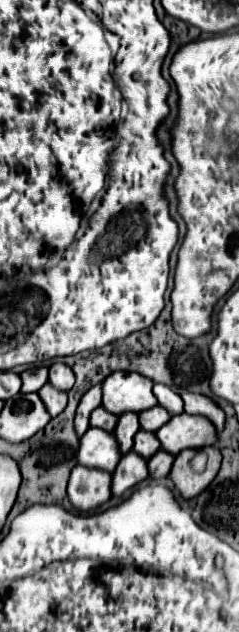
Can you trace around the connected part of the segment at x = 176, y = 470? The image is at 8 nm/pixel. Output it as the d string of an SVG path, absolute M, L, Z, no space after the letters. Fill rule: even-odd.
M206 446L206 454L208 454L208 466L202 474L196 474L190 470L190 458L196 454L196 450L182 450L174 464L172 464L172 470L170 470L170 478L176 486L176 490L182 494L182 498L190 500L194 496L198 496L212 480L214 476L218 474L220 470L220 462L222 462L222 456L220 456L220 450L214 448L214 446Z

